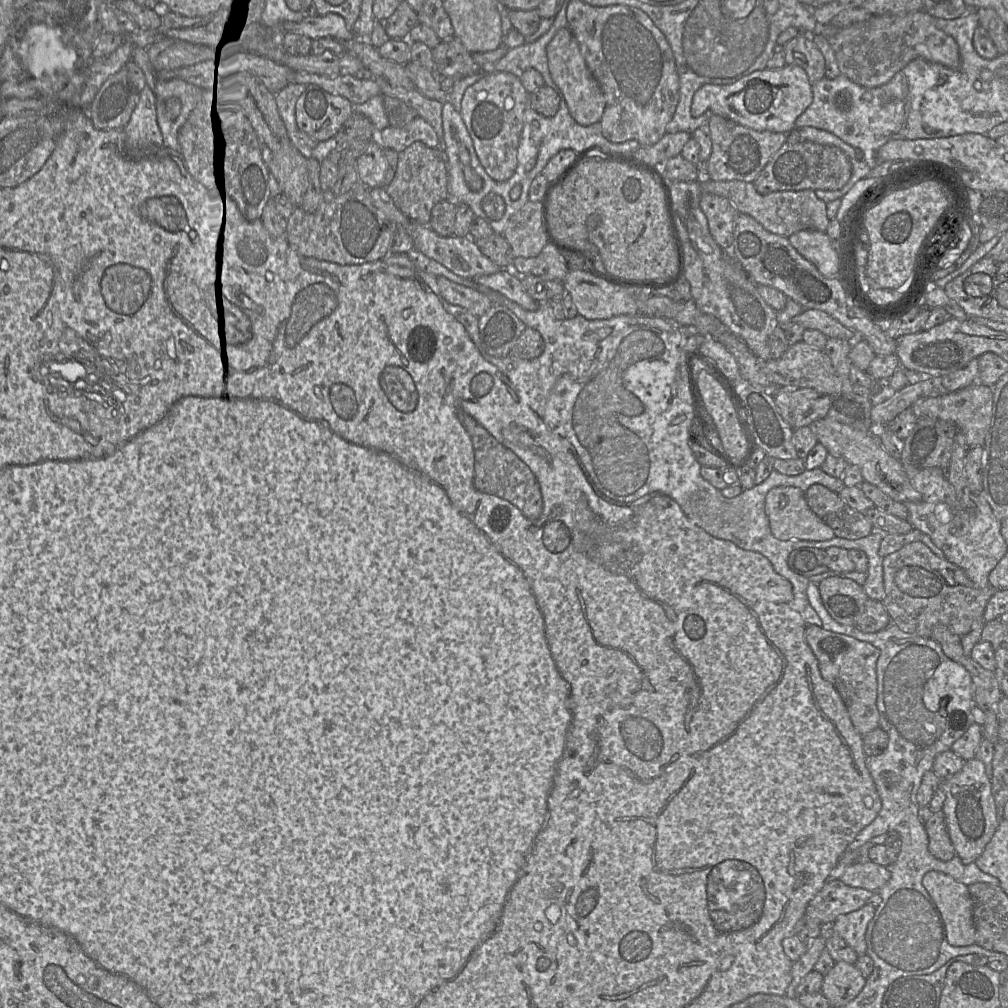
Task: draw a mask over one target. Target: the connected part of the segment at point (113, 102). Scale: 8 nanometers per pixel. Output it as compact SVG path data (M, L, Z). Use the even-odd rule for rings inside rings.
M126 66L108 78L87 108L98 130L123 129L140 98L140 91L128 77Z

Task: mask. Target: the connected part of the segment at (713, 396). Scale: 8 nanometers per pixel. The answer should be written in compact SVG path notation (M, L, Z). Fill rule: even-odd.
M699 355L693 362L693 372L696 376L700 397L703 398L707 410L714 419L714 423L716 424L716 429L718 432L719 443L722 449L732 458L740 459L745 453L746 449L745 437L740 430L732 404L725 390L720 383L711 374L709 374L708 368L708 363L702 355Z

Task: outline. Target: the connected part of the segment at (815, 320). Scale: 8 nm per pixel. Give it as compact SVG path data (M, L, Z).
M805 309L801 314L791 320L802 325L805 329L819 330L828 338L840 338L854 341L857 339L855 332L828 313L818 309Z

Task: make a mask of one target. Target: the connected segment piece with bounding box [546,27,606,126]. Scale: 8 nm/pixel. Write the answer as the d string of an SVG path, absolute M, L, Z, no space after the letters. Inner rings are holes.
M568 27L559 29L546 48L551 77L564 95L572 118L582 126L600 122L606 99L600 86L590 73L579 45Z

